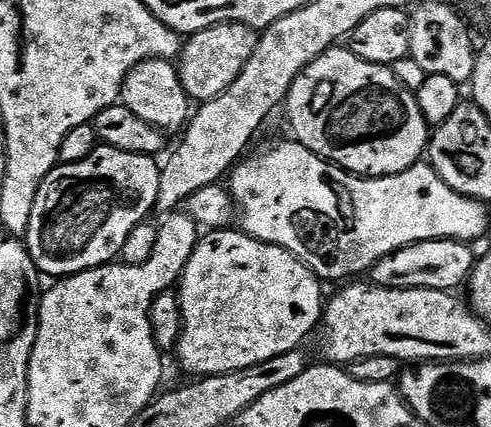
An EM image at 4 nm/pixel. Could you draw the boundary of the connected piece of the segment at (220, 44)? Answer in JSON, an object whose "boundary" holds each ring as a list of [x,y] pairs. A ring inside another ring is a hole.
{"boundary":[[[230,21],[228,25],[214,25],[190,34],[182,42],[181,52],[177,58],[179,78],[185,87],[188,98],[192,102],[212,101],[221,95],[241,75],[245,63],[249,63],[249,55],[259,42],[259,33],[248,25],[238,25]]]}

